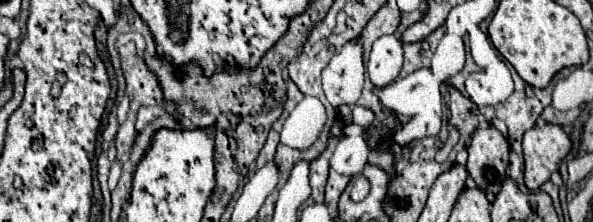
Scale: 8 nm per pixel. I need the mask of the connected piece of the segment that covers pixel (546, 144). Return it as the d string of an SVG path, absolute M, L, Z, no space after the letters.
M543 123L531 127L523 137L525 157L525 185L529 191L537 191L551 173L559 169L563 157L571 151L571 141L559 125Z

